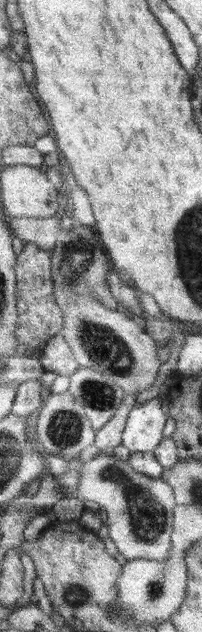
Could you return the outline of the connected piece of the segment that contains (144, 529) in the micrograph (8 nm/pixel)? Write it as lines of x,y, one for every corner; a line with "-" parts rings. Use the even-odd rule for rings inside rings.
100,453
91,461
83,462
75,496
92,500
107,513
109,538
127,561
145,558
152,562
169,557
177,503
175,492
168,481
142,474
129,461
120,460
114,454

